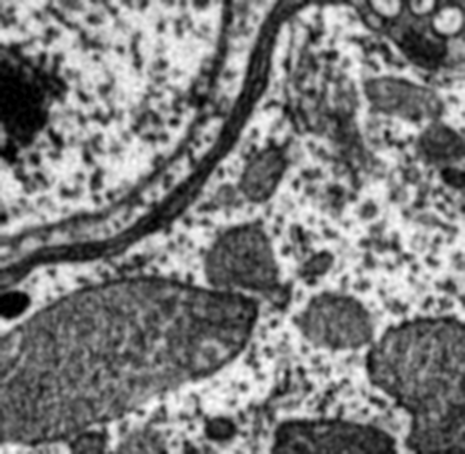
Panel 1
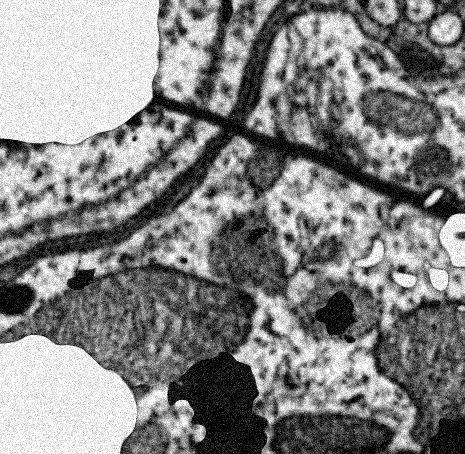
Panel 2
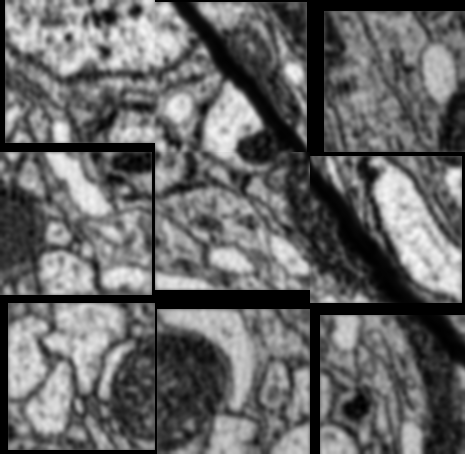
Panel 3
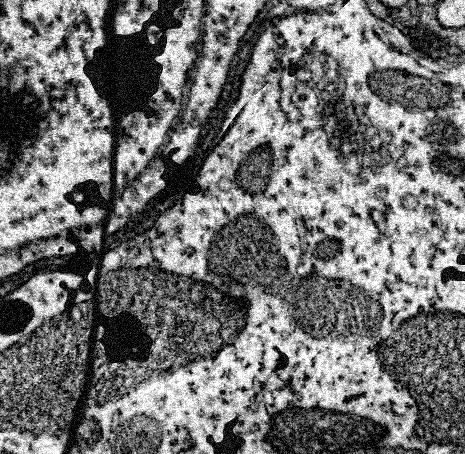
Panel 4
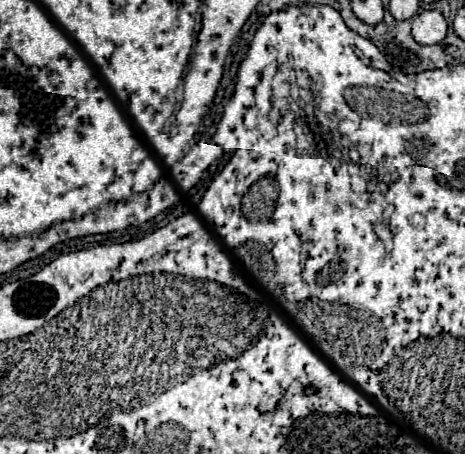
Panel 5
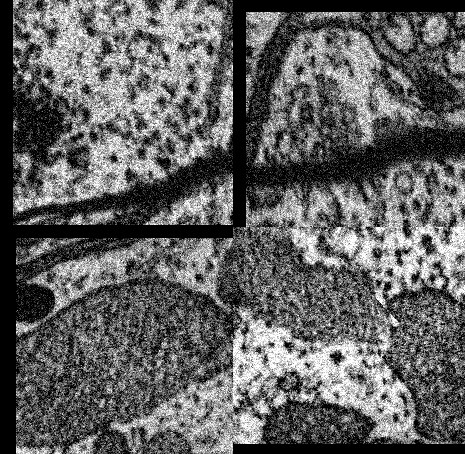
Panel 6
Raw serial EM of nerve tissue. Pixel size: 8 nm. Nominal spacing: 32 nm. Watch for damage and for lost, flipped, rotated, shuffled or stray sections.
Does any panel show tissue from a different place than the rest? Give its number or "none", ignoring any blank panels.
3

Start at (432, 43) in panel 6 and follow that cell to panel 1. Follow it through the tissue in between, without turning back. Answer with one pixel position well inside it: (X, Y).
(422, 0)

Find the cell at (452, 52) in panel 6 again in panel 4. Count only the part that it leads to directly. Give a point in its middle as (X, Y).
(455, 13)

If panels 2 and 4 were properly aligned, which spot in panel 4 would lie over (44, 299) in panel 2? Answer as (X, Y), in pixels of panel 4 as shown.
(41, 316)

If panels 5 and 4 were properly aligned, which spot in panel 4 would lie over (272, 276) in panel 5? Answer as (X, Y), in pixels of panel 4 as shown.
(275, 247)

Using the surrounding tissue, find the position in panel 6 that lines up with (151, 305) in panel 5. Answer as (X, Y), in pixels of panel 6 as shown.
(146, 312)

